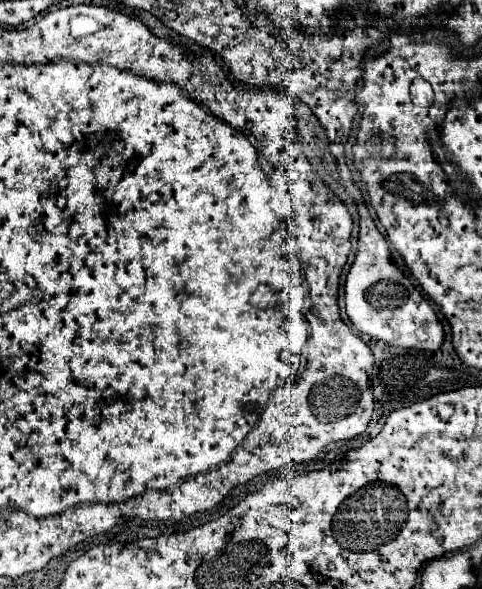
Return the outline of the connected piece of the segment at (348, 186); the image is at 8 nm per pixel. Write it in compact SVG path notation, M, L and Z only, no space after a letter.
M349 172L339 174L339 184L345 188L345 192L355 200L357 212L359 212L360 230L358 235L357 256L355 262L347 274L345 282L345 306L347 316L351 324L381 342L387 342L391 346L399 348L419 348L419 350L437 350L443 342L443 326L437 320L435 310L431 304L415 290L415 286L409 282L409 278L403 276L399 266L391 262L389 244L383 238L383 234L373 224L373 218L363 204L361 192L351 182Z

